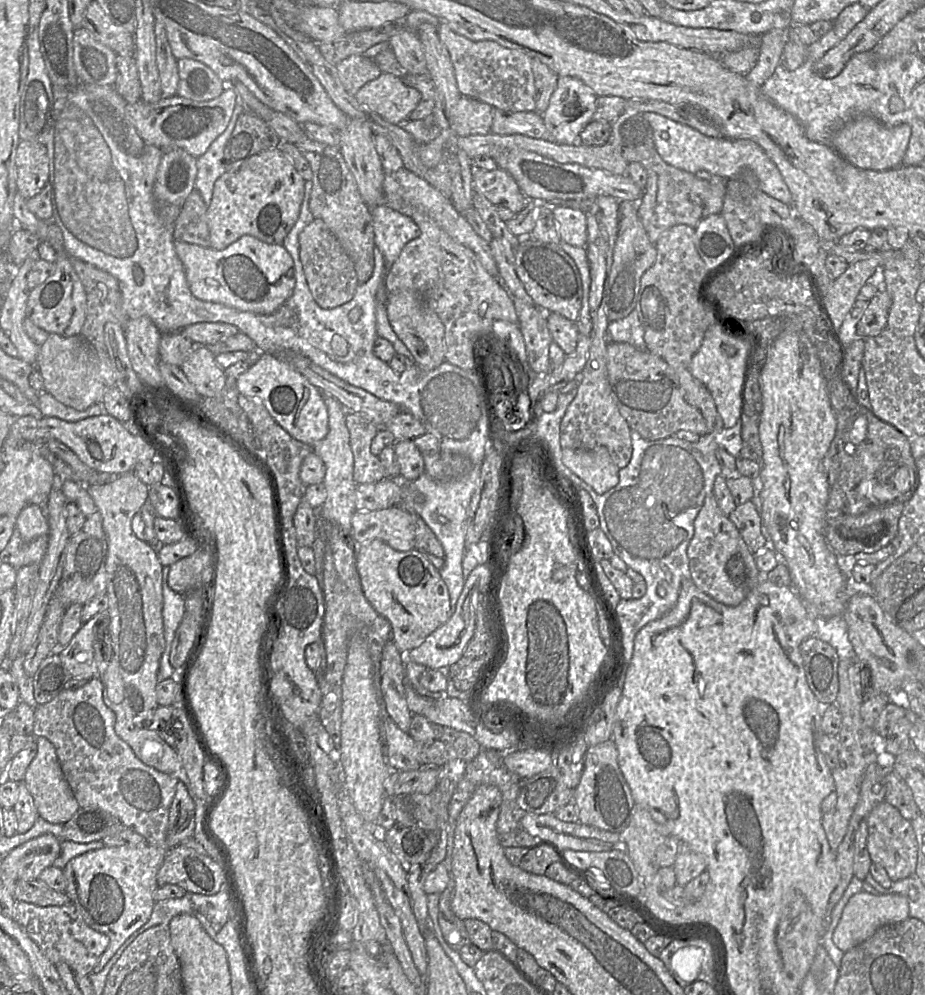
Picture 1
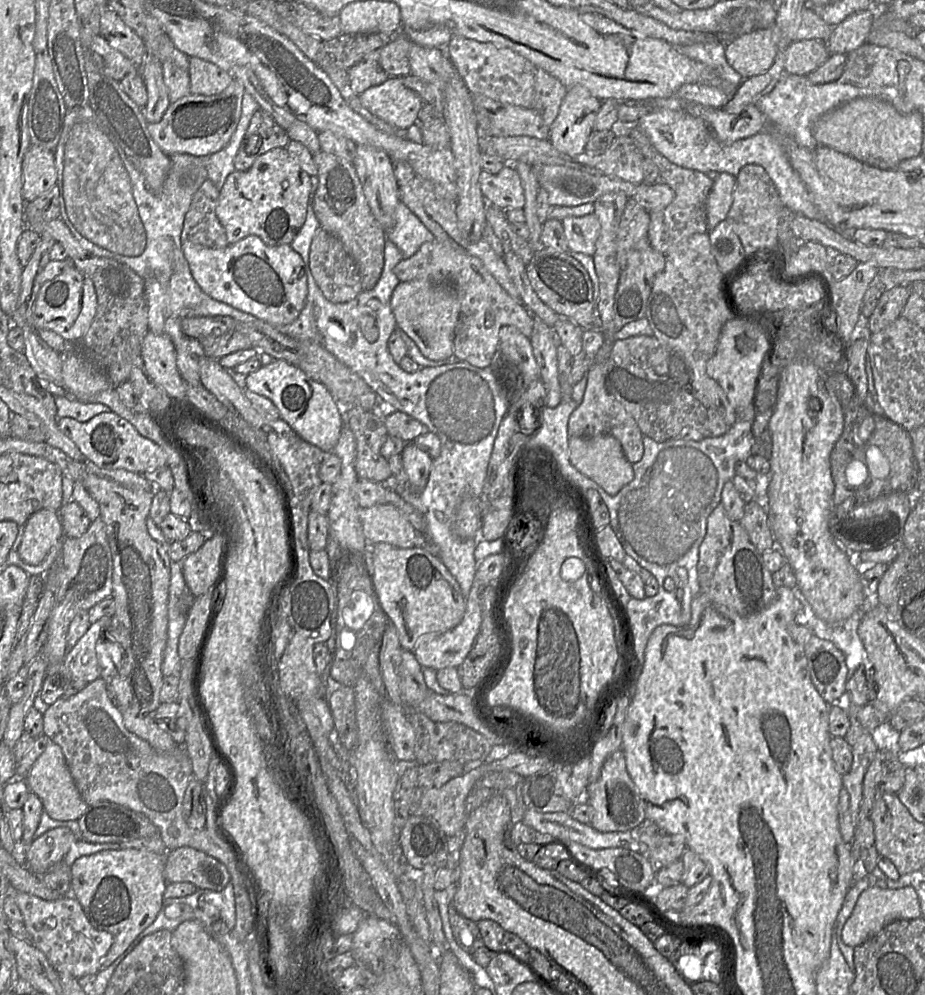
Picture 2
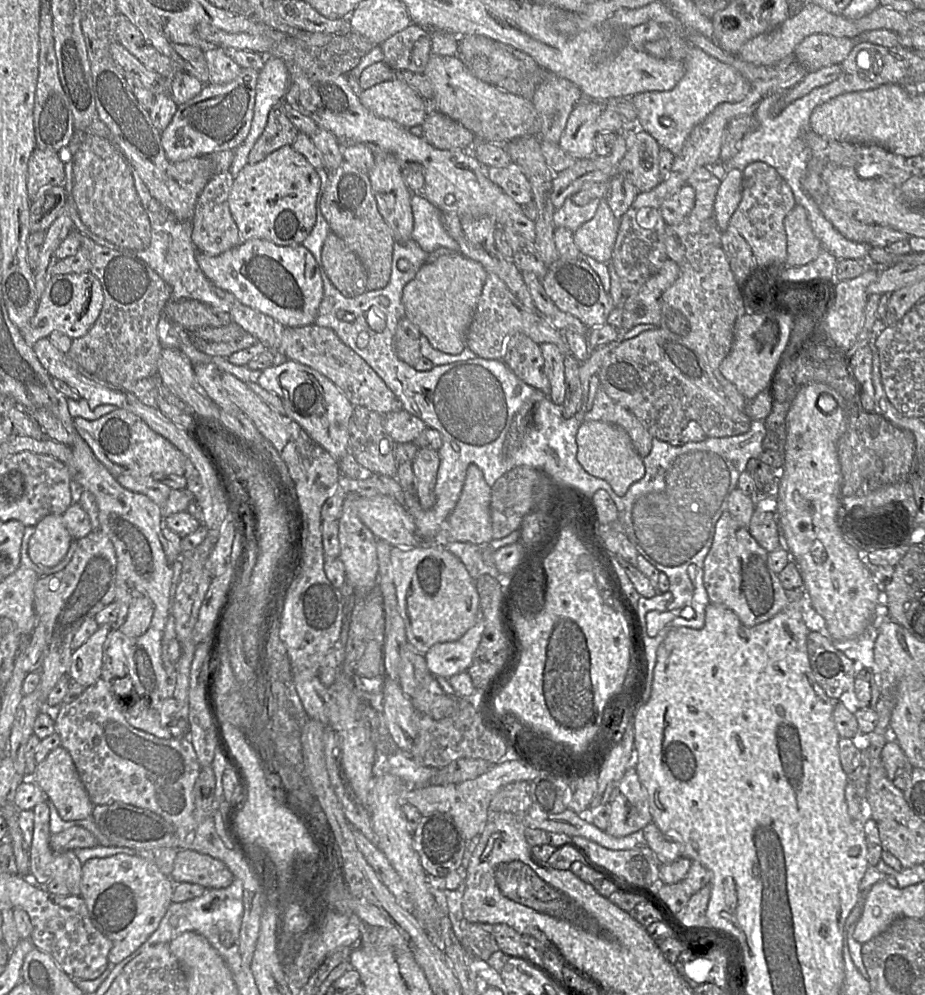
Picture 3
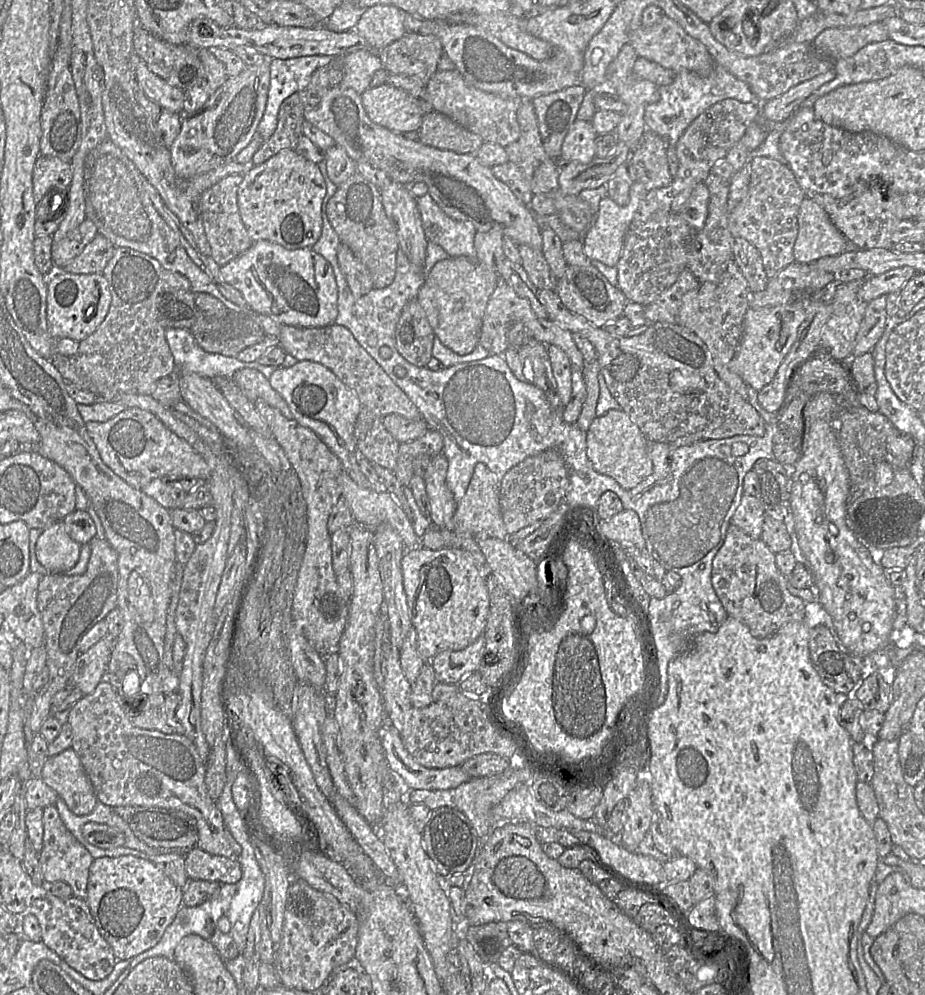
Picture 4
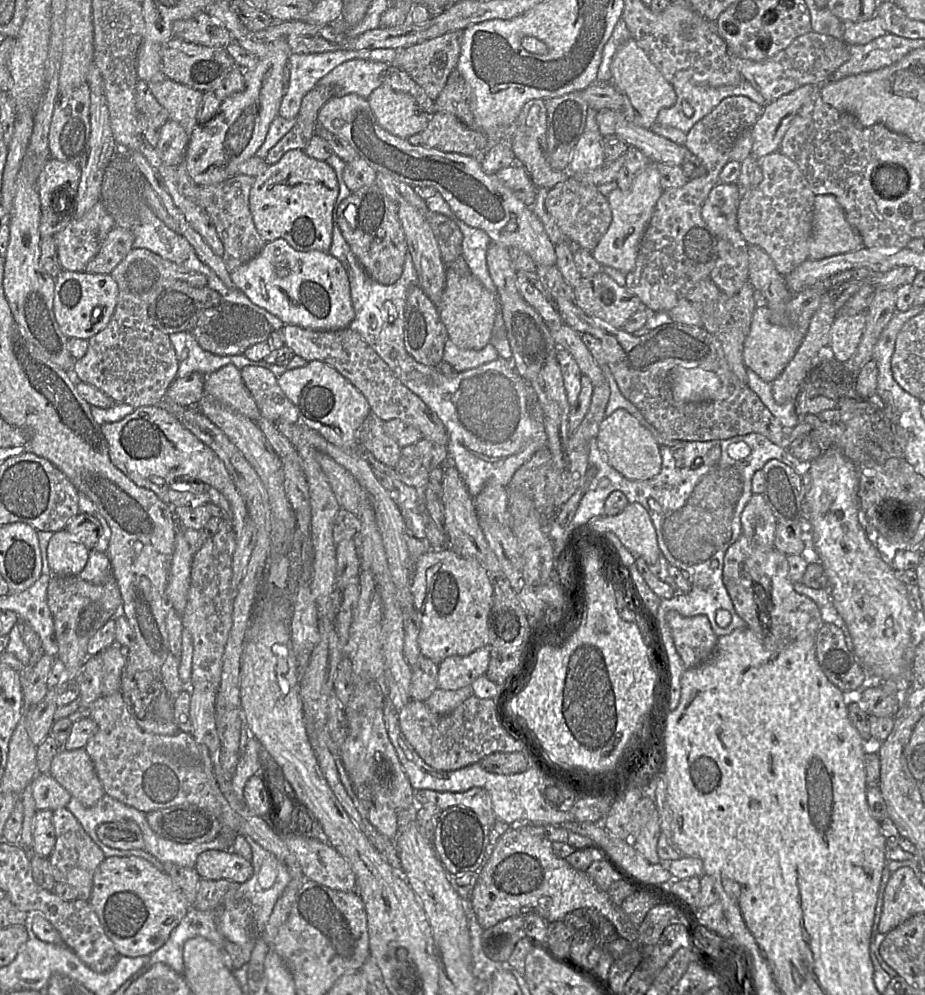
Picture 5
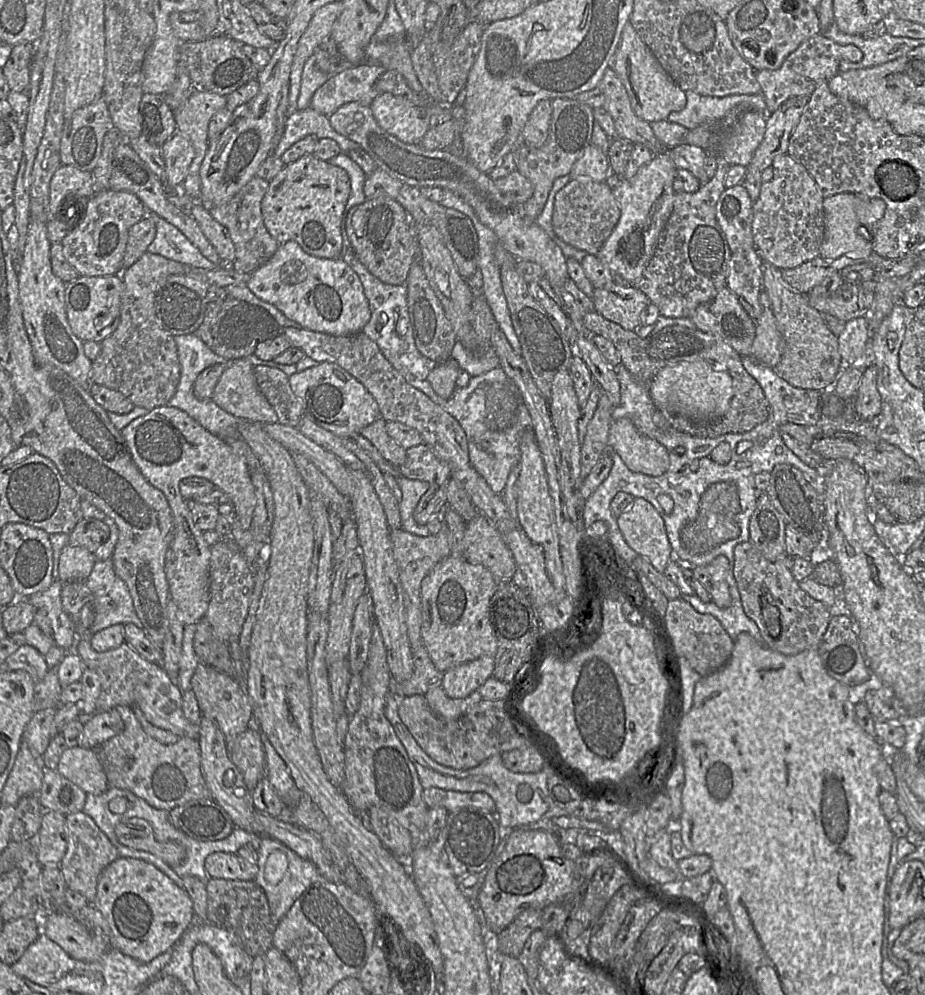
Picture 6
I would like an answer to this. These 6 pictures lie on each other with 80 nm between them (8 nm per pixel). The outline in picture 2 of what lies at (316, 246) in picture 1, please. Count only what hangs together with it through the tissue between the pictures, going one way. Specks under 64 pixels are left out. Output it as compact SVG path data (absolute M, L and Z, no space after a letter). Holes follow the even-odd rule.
M320 227L311 242L308 269L324 297L332 303L355 299L362 291L359 267L341 241Z

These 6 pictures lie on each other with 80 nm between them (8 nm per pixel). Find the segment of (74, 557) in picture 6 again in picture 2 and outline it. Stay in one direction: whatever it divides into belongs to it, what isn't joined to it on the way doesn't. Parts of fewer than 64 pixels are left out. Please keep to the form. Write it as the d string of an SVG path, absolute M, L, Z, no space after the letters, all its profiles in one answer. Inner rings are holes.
M42 509L33 513L23 525L24 535L18 549L23 561L41 563L54 547L61 547L65 538L57 511Z

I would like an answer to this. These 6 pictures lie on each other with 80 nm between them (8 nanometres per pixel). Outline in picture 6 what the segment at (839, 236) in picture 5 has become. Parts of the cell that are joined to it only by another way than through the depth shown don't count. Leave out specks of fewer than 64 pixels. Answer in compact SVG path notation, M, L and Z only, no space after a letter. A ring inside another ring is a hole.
M850 192L827 196L823 201L825 215L825 234L820 248L824 258L838 258L850 252L874 252L872 236L877 230L877 223L882 219L886 203L880 198L869 198ZM859 226L868 229L870 238L858 233Z

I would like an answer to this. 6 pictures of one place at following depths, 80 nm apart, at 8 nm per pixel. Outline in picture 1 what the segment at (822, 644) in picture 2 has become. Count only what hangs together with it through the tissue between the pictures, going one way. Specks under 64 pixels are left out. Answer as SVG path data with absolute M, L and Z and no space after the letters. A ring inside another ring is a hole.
M809 637L800 645L807 683L822 706L835 704L840 657L829 643Z

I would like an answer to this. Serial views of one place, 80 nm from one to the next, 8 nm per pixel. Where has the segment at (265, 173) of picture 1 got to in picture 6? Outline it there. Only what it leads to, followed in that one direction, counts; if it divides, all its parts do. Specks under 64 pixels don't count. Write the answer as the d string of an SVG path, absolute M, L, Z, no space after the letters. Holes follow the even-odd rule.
M312 153L305 154L286 164L269 181L268 190L261 202L264 225L279 243L295 241L308 254L326 259L341 259L342 233L350 194L350 176L344 169L321 160Z

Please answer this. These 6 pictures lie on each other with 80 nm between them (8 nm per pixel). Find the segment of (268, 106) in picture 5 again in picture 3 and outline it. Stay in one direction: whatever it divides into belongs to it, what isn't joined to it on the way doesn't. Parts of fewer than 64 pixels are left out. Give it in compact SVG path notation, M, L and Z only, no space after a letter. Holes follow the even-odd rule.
M244 68L234 80L225 84L206 84L201 93L179 105L170 124L161 132L161 143L167 159L171 162L180 162L225 150L235 150L242 144L251 129L258 77L259 71Z

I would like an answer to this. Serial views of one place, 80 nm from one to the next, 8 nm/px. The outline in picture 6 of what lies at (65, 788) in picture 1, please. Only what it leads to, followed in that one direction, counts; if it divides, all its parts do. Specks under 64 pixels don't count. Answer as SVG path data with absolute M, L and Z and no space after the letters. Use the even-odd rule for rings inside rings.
M79 746L66 749L60 757L56 771L87 795L100 795L109 788L103 765L94 749Z

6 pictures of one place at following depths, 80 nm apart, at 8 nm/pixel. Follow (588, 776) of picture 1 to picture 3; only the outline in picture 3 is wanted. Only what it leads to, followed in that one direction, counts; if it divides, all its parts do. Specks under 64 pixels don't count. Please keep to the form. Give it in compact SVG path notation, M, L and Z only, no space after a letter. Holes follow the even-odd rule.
M629 769L609 797L609 824L604 832L624 837L642 830L650 822L646 791L635 769Z

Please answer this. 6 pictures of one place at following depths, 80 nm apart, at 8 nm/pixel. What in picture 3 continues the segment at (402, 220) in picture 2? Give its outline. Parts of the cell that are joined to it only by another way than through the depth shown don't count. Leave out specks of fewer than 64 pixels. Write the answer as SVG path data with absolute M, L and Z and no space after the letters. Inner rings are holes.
M413 194L411 199L414 226L411 240L420 248L431 253L436 249L458 252L458 243L442 225L442 211L422 194Z

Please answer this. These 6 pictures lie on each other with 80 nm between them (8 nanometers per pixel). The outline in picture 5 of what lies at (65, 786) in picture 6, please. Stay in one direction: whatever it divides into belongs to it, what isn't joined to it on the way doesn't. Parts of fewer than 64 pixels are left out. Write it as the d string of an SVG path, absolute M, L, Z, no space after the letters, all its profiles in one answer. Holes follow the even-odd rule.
M38 774L30 785L37 810L66 808L72 799L71 794L50 774Z

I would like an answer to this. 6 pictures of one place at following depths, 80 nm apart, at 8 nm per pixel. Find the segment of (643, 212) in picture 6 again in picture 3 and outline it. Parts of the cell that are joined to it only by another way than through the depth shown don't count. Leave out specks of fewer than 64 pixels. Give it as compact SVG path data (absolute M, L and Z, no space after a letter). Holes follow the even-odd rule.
M602 199L593 218L582 224L573 232L573 239L581 254L602 263L611 263L613 248L616 241L620 219L616 218L608 203Z

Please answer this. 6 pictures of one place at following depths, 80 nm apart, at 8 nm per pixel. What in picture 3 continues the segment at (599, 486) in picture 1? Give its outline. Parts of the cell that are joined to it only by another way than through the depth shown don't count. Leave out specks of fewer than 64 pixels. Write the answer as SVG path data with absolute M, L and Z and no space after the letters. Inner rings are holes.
M603 421L583 422L577 432L577 460L590 475L607 481L613 491L623 496L629 487L643 478L645 466L632 444L628 433L621 427Z

